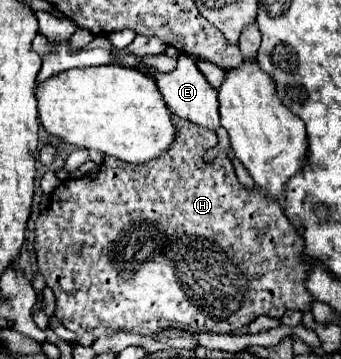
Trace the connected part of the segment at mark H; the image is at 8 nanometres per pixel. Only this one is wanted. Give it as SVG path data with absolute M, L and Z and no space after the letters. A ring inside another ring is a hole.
M176 117L174 123L178 127L178 139L172 143L172 147L168 149L166 155L162 155L154 161L148 161L144 165L128 165L128 163L120 163L120 159L106 157L102 163L102 169L96 175L64 179L50 195L50 207L40 213L40 217L36 221L36 241L34 241L34 249L38 255L38 271L46 277L46 285L54 291L54 297L56 297L56 313L54 315L66 329L70 329L74 333L88 329L94 337L110 335L114 329L126 329L128 333L136 333L136 335L152 335L166 327L180 327L180 329L188 329L194 333L202 333L202 331L232 333L232 331L248 325L250 321L254 321L258 315L282 317L282 313L288 309L296 309L296 311L310 309L312 297L304 287L304 277L308 276L309 267L301 260L305 246L304 237L288 221L280 203L276 199L272 203L270 197L266 193L262 193L260 189L246 191L238 183L232 161L226 155L218 155L212 163L204 161L204 153L208 149L216 147L216 143L218 143L216 133L202 129L200 125L180 119L180 117ZM128 229L130 229L130 251L132 251L130 253L130 271L118 271L116 257L114 257L116 245Z

